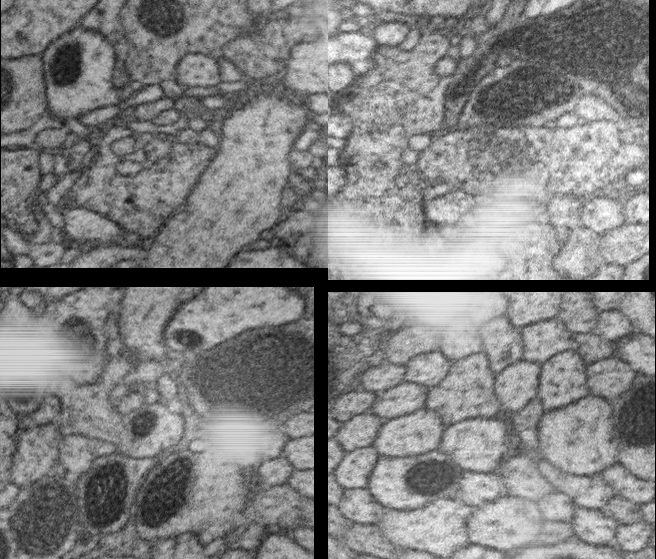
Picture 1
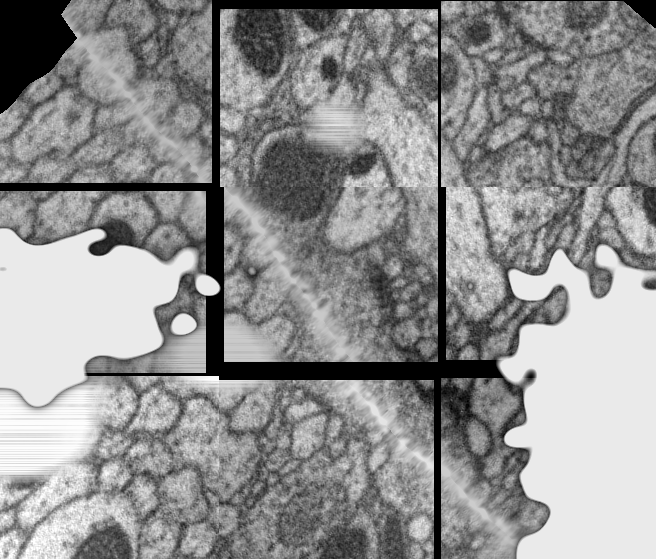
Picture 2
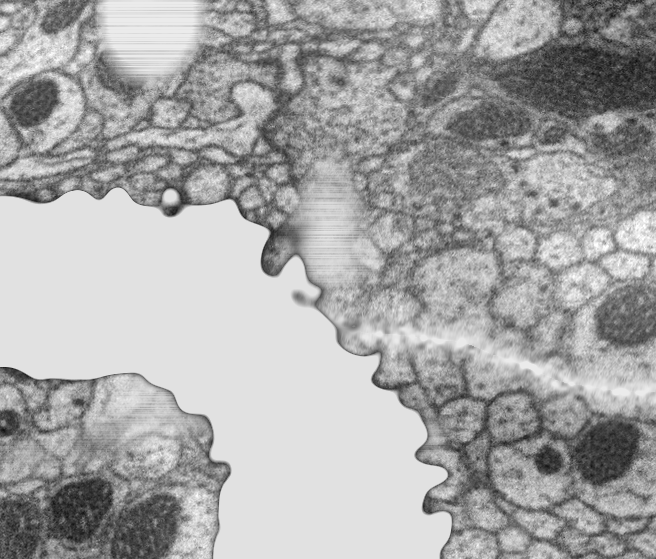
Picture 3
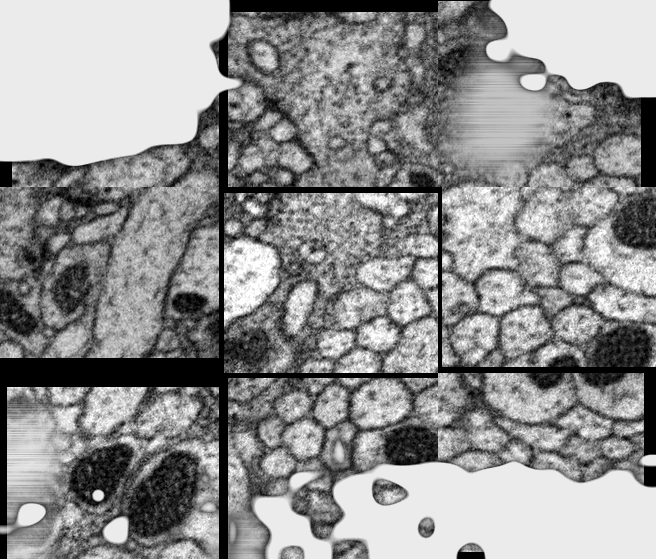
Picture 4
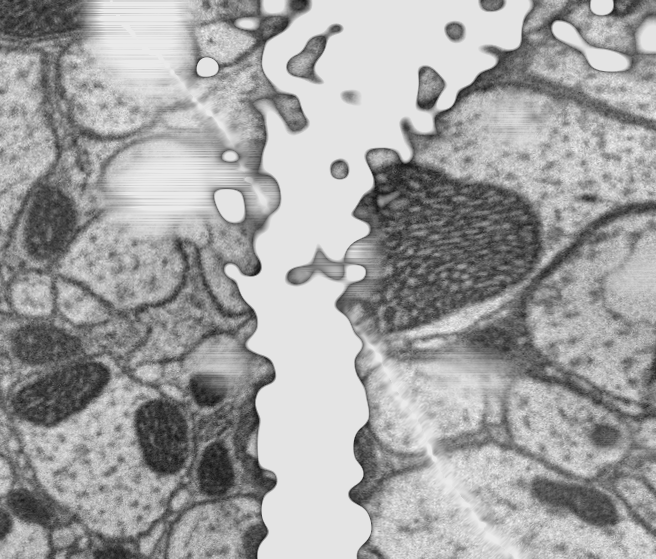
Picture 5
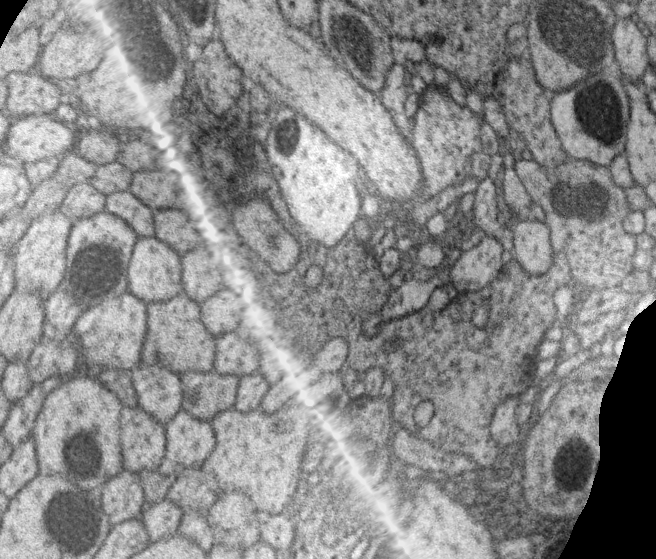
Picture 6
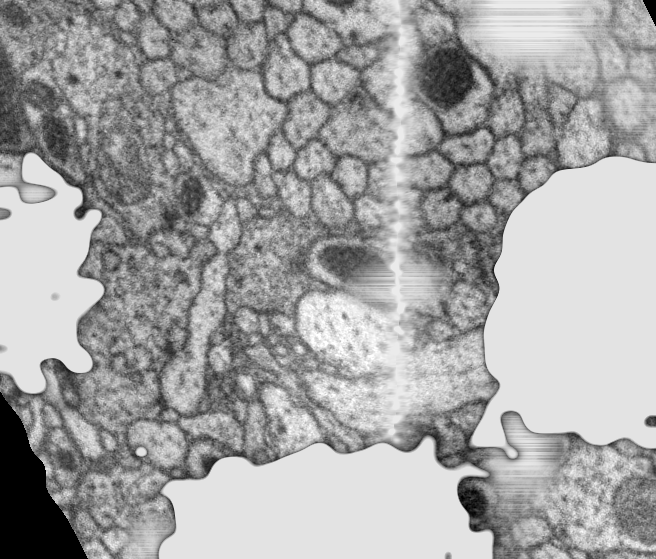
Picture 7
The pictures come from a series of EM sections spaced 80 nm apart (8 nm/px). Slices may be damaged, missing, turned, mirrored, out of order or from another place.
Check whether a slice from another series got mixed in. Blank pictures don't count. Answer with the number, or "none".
5

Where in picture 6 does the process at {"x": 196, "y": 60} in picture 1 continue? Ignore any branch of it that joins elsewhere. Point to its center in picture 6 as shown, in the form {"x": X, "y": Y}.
{"x": 532, "y": 249}

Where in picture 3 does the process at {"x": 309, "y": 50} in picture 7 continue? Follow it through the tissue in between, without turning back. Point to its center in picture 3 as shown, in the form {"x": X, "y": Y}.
{"x": 513, "y": 417}

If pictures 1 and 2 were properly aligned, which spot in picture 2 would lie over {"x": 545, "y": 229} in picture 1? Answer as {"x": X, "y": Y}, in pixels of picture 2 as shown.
{"x": 224, "y": 491}

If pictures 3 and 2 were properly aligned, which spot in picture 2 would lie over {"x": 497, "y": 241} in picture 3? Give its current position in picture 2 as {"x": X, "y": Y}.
{"x": 235, "y": 510}

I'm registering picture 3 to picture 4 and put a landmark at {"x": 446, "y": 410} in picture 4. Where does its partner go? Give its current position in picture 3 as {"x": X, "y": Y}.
{"x": 449, "y": 486}

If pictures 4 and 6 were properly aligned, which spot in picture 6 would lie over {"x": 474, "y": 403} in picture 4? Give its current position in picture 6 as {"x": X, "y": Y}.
{"x": 82, "y": 366}

